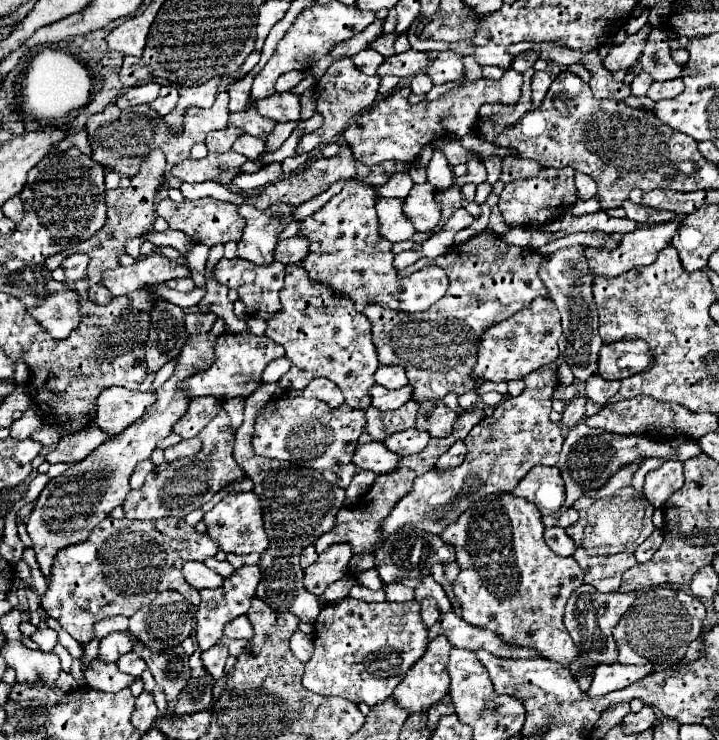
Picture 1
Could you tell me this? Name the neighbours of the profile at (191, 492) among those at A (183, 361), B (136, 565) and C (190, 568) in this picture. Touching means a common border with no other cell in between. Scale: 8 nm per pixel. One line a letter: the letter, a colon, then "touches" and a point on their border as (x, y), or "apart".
A: touches (125, 497)
B: touches (153, 519)
C: apart

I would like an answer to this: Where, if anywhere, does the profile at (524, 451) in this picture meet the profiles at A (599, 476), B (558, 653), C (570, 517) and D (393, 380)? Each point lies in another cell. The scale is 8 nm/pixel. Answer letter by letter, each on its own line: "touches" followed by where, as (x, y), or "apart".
A: touches (560, 451)
B: touches (470, 505)
C: apart
D: apart

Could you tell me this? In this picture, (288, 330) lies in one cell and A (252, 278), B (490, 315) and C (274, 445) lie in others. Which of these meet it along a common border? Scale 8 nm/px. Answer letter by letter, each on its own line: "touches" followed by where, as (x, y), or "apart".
A: touches (279, 295)
B: touches (371, 338)
C: touches (354, 407)

